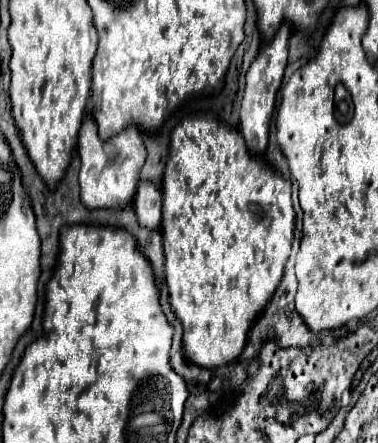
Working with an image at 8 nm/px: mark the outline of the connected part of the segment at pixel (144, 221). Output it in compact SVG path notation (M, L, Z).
M140 182L134 196L134 210L142 228L158 230L162 222L162 192L150 182Z

